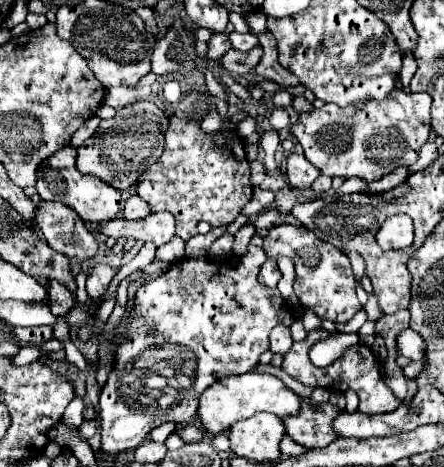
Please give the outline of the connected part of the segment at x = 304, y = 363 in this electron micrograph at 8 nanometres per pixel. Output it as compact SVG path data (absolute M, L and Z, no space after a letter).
M317 329L317 331L311 331L307 335L305 341L299 341L299 343L293 343L291 351L285 355L283 359L283 365L281 369L291 375L293 379L301 381L303 385L311 385L311 387L327 387L327 389L333 389L333 391L347 391L347 389L353 389L357 395L359 395L359 411L365 413L365 415L377 415L377 413L391 413L395 411L403 401L399 401L393 391L387 387L383 375L381 375L381 363L377 361L377 357L371 353L369 347L365 345L353 345L349 347L337 361L333 361L331 365L327 367L315 367L309 359L309 349L313 343L317 343L319 339L325 339L325 337L331 337L331 333L327 333L325 329Z

